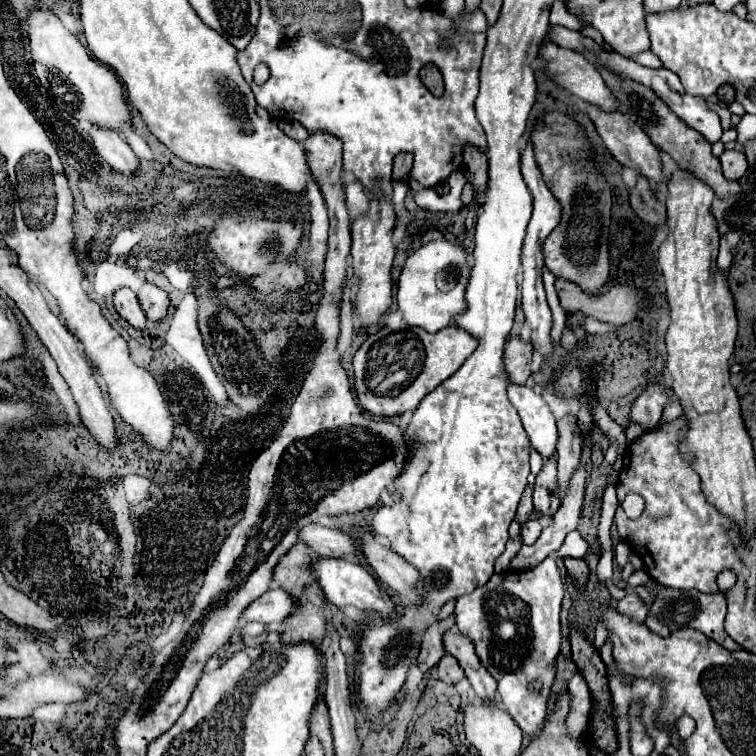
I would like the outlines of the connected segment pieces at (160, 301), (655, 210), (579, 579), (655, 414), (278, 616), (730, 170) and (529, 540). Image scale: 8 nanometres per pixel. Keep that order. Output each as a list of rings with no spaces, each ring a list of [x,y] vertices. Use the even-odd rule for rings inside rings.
[[[145,284],[141,286],[141,290],[137,292],[139,304],[145,312],[145,316],[149,320],[161,320],[167,314],[167,306],[169,306],[169,296],[167,292],[163,292],[161,288],[153,286],[153,284]]]
[[[643,176],[637,178],[637,184],[629,190],[629,202],[633,212],[647,224],[663,226],[665,224],[665,206],[653,196],[649,180]]]
[[[565,558],[565,568],[567,572],[571,574],[575,586],[583,586],[587,576],[589,576],[589,570],[587,570],[587,564],[583,560],[577,560],[577,558]]]
[[[657,382],[649,384],[645,388],[645,392],[633,402],[631,406],[631,414],[629,414],[629,422],[639,424],[645,432],[655,428],[665,406],[671,402],[671,390],[663,390]]]
[[[269,590],[253,604],[249,604],[243,610],[243,620],[247,622],[261,622],[261,624],[271,624],[271,622],[281,622],[285,616],[289,616],[295,610],[293,598],[285,590]]]
[[[725,150],[721,156],[721,166],[723,166],[723,174],[727,180],[739,180],[745,170],[747,170],[747,160],[743,152],[735,152],[735,150]]]
[[[529,520],[527,524],[523,524],[521,538],[523,538],[525,544],[533,544],[539,536],[541,536],[541,524],[539,524],[539,520]]]

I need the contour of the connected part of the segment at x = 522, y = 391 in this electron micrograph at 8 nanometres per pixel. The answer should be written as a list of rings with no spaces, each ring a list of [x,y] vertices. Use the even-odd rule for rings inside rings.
[[[509,382],[509,386],[507,386],[507,396],[515,404],[515,408],[523,420],[531,446],[543,458],[553,456],[555,442],[557,442],[557,426],[555,426],[555,418],[553,418],[549,406],[545,404],[545,400],[541,396],[537,396],[537,392],[533,388],[519,386],[513,382]]]

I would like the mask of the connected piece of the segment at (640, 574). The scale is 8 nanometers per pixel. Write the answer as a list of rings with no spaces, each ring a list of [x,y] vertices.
[[[644,569],[635,571],[627,581],[621,580],[617,587],[624,589],[628,586],[644,585],[649,579],[649,575]]]

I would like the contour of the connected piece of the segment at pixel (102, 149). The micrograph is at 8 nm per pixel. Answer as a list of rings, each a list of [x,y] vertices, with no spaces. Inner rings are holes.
[[[91,124],[89,136],[91,136],[91,142],[93,142],[97,154],[107,164],[111,164],[113,170],[117,170],[121,174],[131,174],[131,172],[137,170],[139,162],[137,162],[133,150],[129,148],[129,144],[115,130]]]

